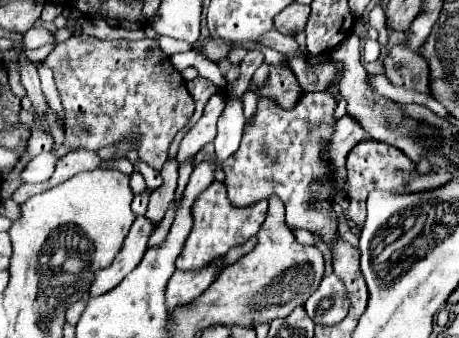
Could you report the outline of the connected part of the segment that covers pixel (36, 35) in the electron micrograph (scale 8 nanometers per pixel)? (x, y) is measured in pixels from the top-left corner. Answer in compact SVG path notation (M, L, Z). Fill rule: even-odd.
M32 27L32 29L24 35L22 41L24 41L24 47L30 50L38 49L38 47L46 45L46 43L56 43L54 33L48 31L46 27Z

